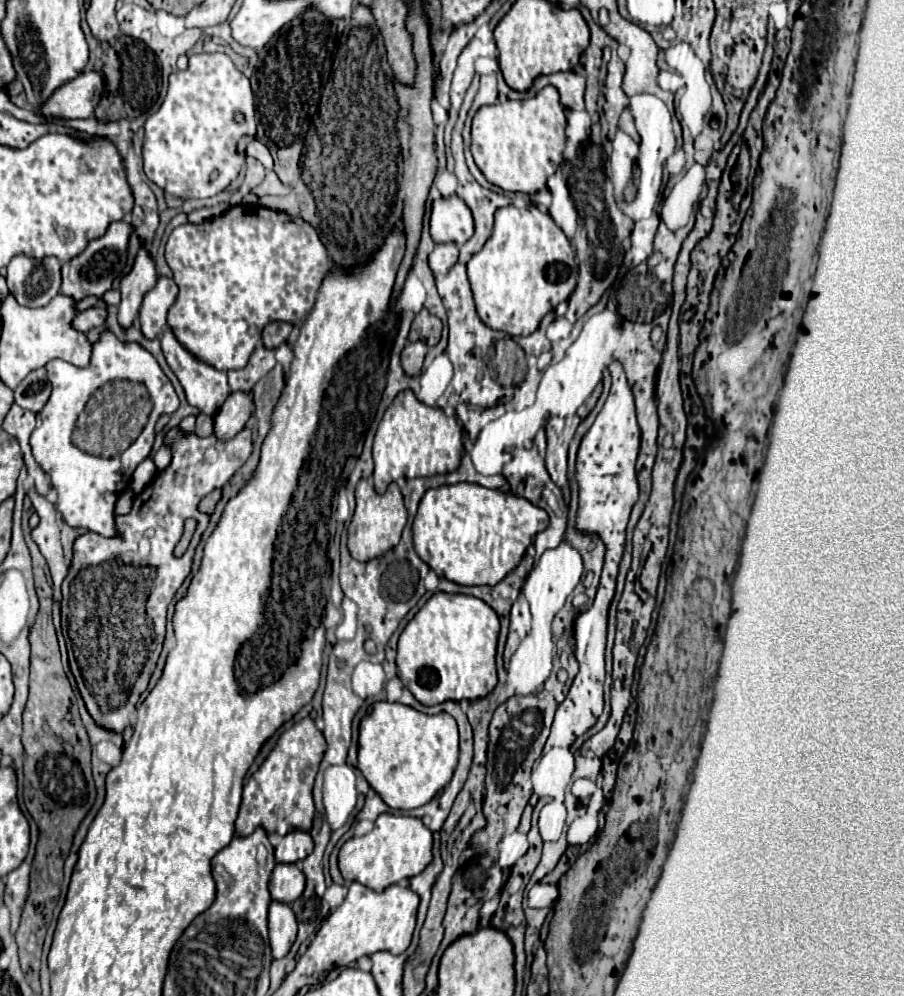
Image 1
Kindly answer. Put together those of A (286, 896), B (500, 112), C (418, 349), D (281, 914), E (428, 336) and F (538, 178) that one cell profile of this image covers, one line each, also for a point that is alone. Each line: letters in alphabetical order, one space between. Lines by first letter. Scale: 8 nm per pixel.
A
B F
C
D
E

